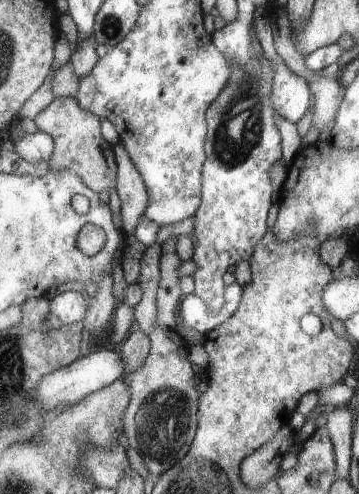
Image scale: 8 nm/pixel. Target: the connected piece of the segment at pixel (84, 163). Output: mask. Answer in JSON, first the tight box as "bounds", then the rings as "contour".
{"bounds":[34,97,116,193],"contour":[[[56,97],[48,107],[44,107],[34,123],[38,131],[46,133],[54,141],[54,151],[48,161],[48,169],[72,171],[82,179],[82,183],[94,193],[116,191],[116,161],[114,147],[102,139],[102,121],[78,107],[74,97]]]}

